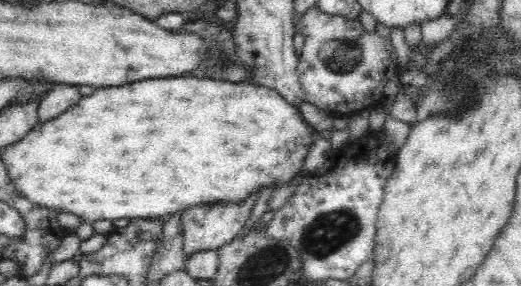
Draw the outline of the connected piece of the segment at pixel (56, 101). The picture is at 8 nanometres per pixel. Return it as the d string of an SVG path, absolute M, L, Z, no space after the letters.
M53 84L39 99L38 121L54 118L76 104L80 97L77 85Z

